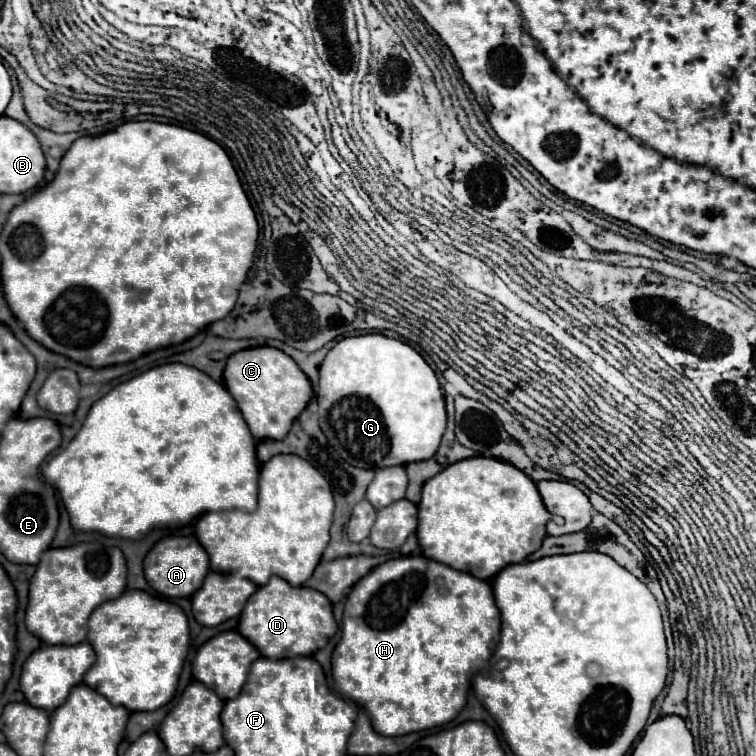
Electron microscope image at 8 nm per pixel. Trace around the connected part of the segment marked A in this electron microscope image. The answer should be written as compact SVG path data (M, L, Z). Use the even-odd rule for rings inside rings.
M166 536L154 544L144 558L144 574L148 584L166 598L188 598L208 574L208 554L194 536Z

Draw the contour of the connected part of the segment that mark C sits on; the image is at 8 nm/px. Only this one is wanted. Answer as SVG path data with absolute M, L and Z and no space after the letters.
M270 346L248 348L232 354L224 368L224 384L238 402L238 408L256 440L284 438L292 422L312 398L312 386L308 376L288 354Z

